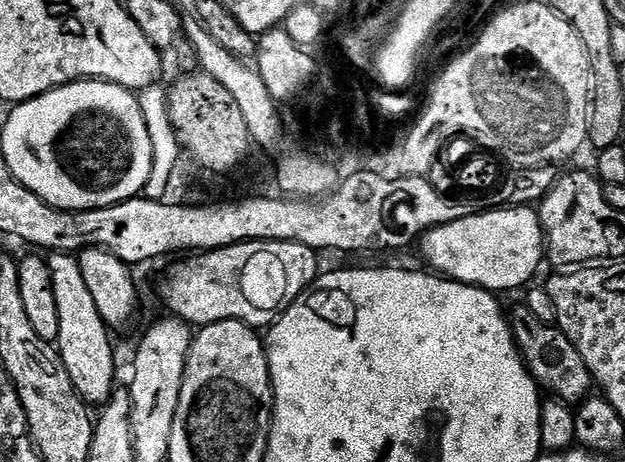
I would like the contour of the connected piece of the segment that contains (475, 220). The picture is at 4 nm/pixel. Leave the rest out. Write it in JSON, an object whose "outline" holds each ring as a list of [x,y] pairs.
{"outline":[[[532,206],[488,208],[482,214],[471,214],[450,224],[435,226],[423,235],[419,246],[437,275],[493,292],[527,287],[540,261],[546,258],[540,215]]]}

